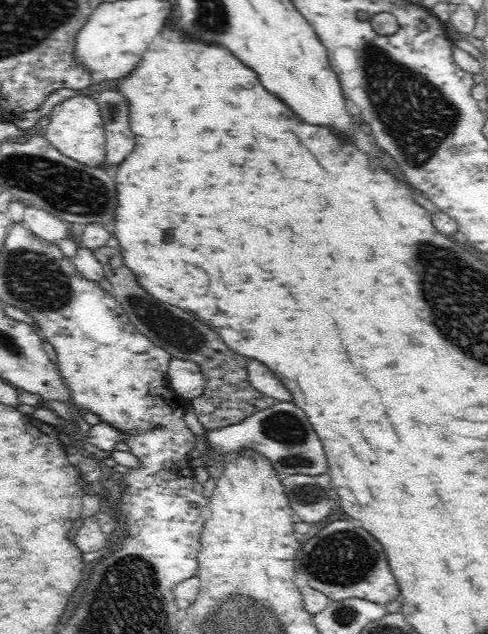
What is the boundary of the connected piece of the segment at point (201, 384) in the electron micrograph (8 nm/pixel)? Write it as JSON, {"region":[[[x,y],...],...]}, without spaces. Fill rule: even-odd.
{"region":[[[172,356],[167,363],[167,371],[170,388],[183,401],[199,398],[208,385],[200,365],[183,356]]]}

